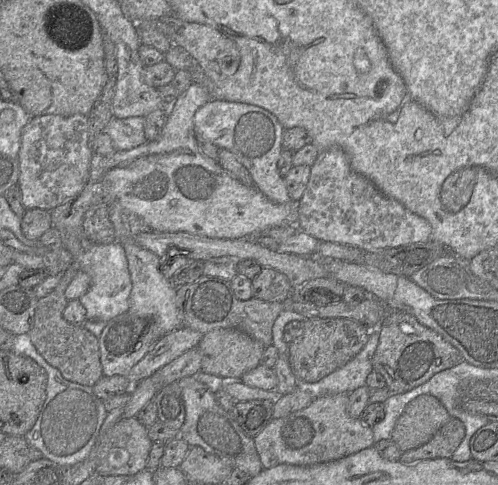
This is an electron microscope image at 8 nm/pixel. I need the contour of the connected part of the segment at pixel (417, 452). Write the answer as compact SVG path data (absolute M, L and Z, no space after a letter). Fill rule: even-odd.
M452 418L435 435L422 446L402 452L399 462L415 464L425 459L451 458L465 437L462 421Z

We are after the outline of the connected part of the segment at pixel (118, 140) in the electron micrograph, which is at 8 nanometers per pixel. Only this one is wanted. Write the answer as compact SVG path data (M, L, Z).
M145 117L112 118L105 132L111 137L115 151L131 150L147 141Z

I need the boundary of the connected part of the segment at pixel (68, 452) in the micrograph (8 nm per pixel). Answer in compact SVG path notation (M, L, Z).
M28 333L15 336L12 351L32 358L47 373L46 399L33 428L23 437L29 446L38 449L45 458L65 467L85 461L91 454L108 414L103 400L95 395L93 387L65 379L37 351Z

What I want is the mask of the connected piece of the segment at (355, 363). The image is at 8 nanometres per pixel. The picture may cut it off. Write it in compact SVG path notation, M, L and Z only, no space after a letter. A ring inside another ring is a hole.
M378 329L371 330L367 343L349 362L315 383L296 379L297 388L311 393L315 398L339 393L350 394L355 389L366 386L367 376L373 370L372 358L378 343Z

